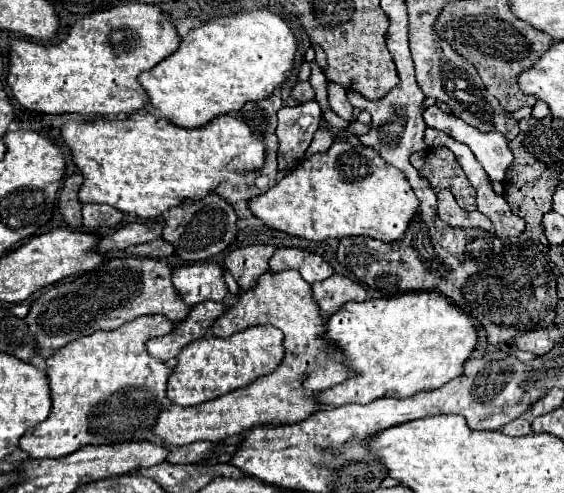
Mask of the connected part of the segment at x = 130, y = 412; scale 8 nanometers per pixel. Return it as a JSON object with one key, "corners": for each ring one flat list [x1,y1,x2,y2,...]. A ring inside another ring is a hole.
{"corners":[[161,314,159,316,139,316,133,322,127,322,117,330,95,332,91,336,73,340,71,344,59,348,51,358,47,358,47,376,49,376,51,398,53,398,51,414,45,422,31,428,19,440,19,448,37,460,63,458,79,450,85,444,95,444,95,446,113,444,117,442,117,436,123,432,135,432,141,428,151,430,161,410,169,406,165,384,173,370,163,360,153,358,147,352,147,340,165,336,173,328,175,328,175,322,171,322,167,316,161,316]]}

